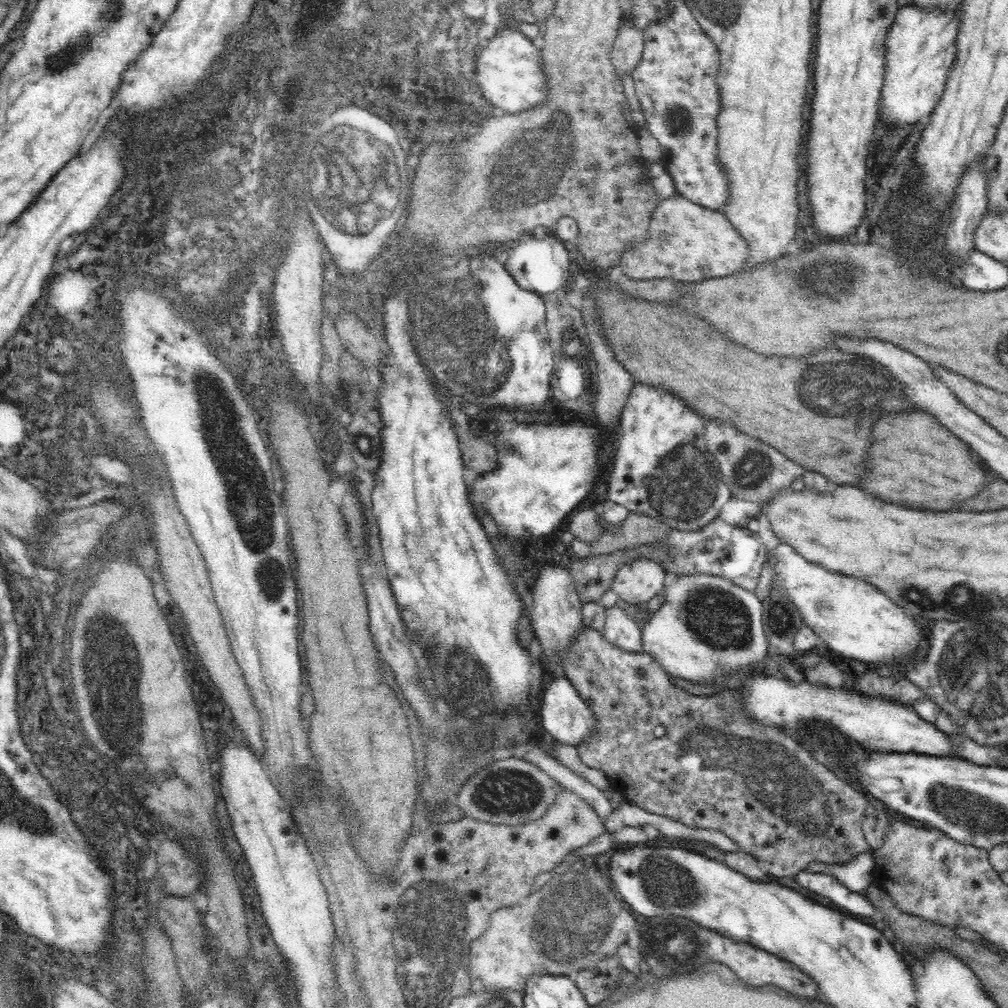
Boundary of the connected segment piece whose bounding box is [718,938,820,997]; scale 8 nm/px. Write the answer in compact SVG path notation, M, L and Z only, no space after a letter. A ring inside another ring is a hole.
M724 938L724 954L718 954L718 960L728 964L746 984L762 986L764 982L766 985L777 985L785 988L790 994L800 997L816 997L820 994L819 986L808 973L802 972L794 963L750 944L738 944L732 942L730 938Z

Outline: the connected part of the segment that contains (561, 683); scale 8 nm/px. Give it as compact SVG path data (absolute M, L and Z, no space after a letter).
M565 676L553 677L551 683L541 690L540 702L541 724L548 734L551 734L556 741L562 744L576 747L582 741L586 741L589 734L596 728L597 720L595 720L592 711Z

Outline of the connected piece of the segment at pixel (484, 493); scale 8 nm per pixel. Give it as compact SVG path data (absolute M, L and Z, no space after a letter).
M582 421L564 424L536 424L526 422L511 431L496 432L494 446L496 447L498 468L492 472L482 473L475 480L473 488L468 488L468 496L479 521L490 517L498 526L499 540L528 541L544 534L550 534L557 529L567 514L576 510L578 504L584 501L594 480L600 472L600 454L602 452L602 432L596 427L596 422L586 424Z

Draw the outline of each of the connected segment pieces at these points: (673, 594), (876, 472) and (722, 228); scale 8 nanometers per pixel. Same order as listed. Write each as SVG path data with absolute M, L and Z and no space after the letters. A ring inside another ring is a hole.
M690 574L678 576L664 586L663 605L642 628L642 652L654 658L666 672L692 683L718 682L742 665L770 655L767 634L763 627L763 602L753 590L746 590L723 576Z
M928 412L882 416L872 430L872 446L868 452L870 472L860 486L888 498L896 504L924 504L928 508L952 508L988 485L991 472L972 452L968 443L948 430Z
M677 192L670 198L660 198L649 218L648 238L640 244L628 244L620 256L620 268L629 279L673 278L682 284L697 283L742 269L748 256L748 244L722 211L704 208Z

